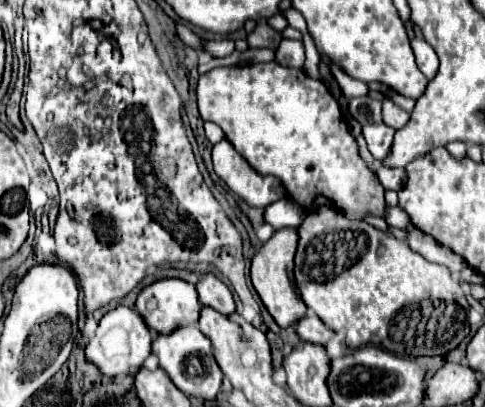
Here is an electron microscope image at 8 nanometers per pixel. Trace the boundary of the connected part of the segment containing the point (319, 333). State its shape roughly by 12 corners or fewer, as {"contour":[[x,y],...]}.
{"contour":[[314,315],[296,323],[302,341],[326,345],[332,331]]}

